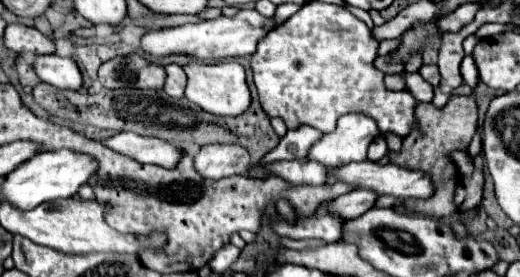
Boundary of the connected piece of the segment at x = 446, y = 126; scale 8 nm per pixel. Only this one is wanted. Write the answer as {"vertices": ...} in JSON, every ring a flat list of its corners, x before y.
{"vertices":[[452,96,450,102,438,110,432,104,418,104,416,108,416,118,420,124,420,130,412,130,404,140,402,140,402,152,390,152,388,156,392,158,394,164,398,166,408,166,412,170,426,170,432,176,434,182,434,196,428,200,404,200,404,206,426,214,434,218,444,218,456,212,454,206,454,190,456,190,456,166,450,160,452,150,466,150,476,128,478,128,478,106,472,96]]}

